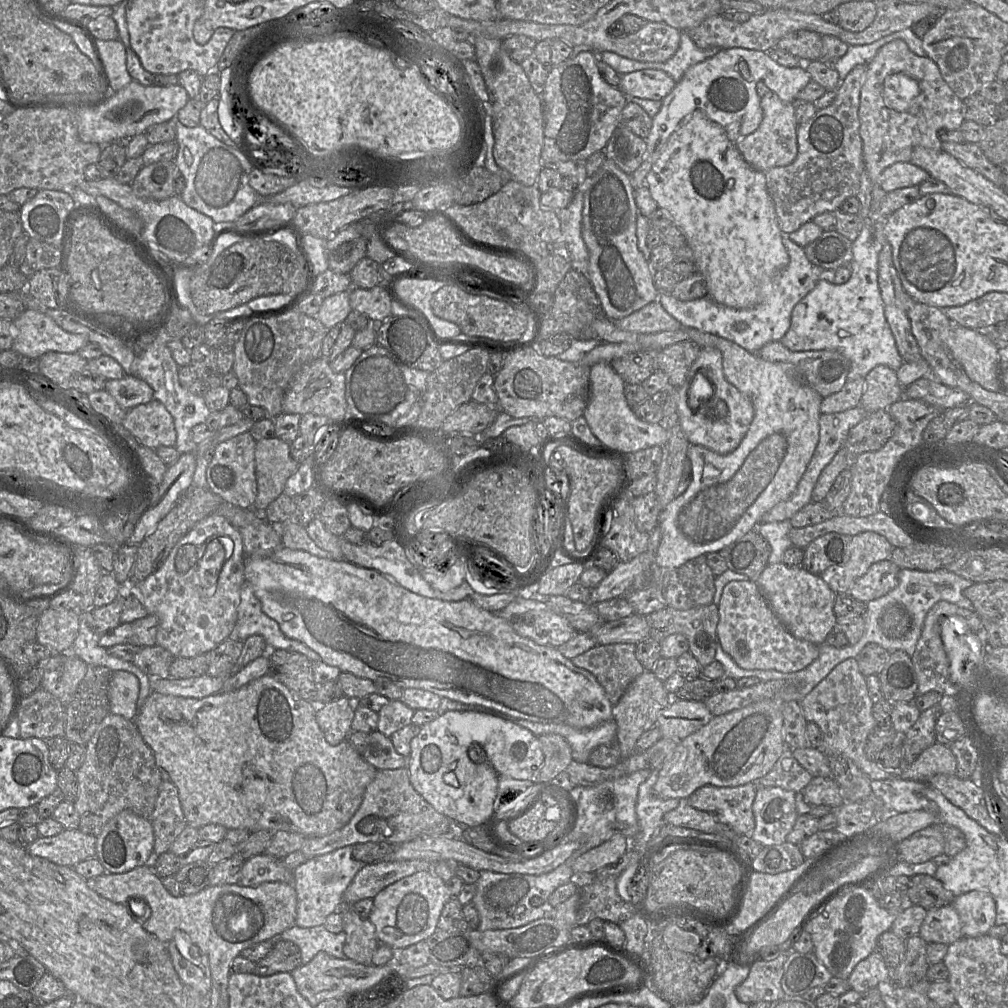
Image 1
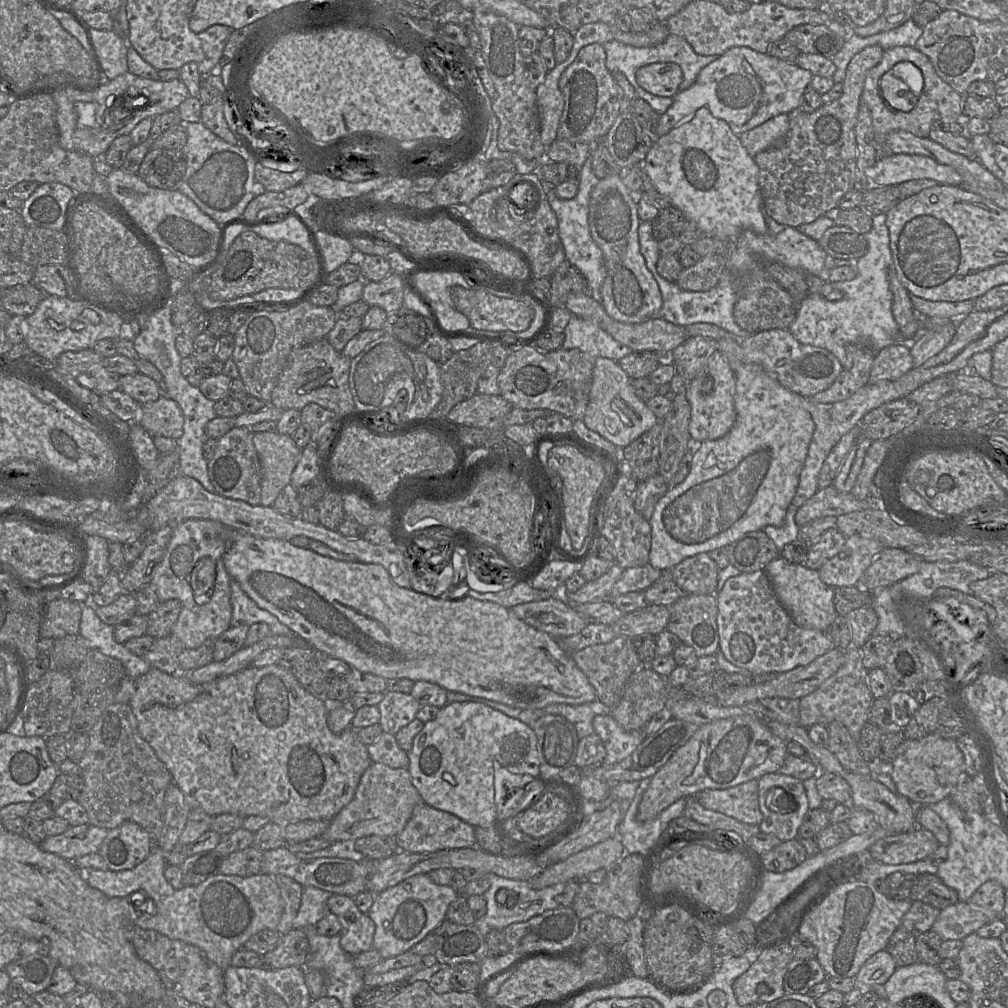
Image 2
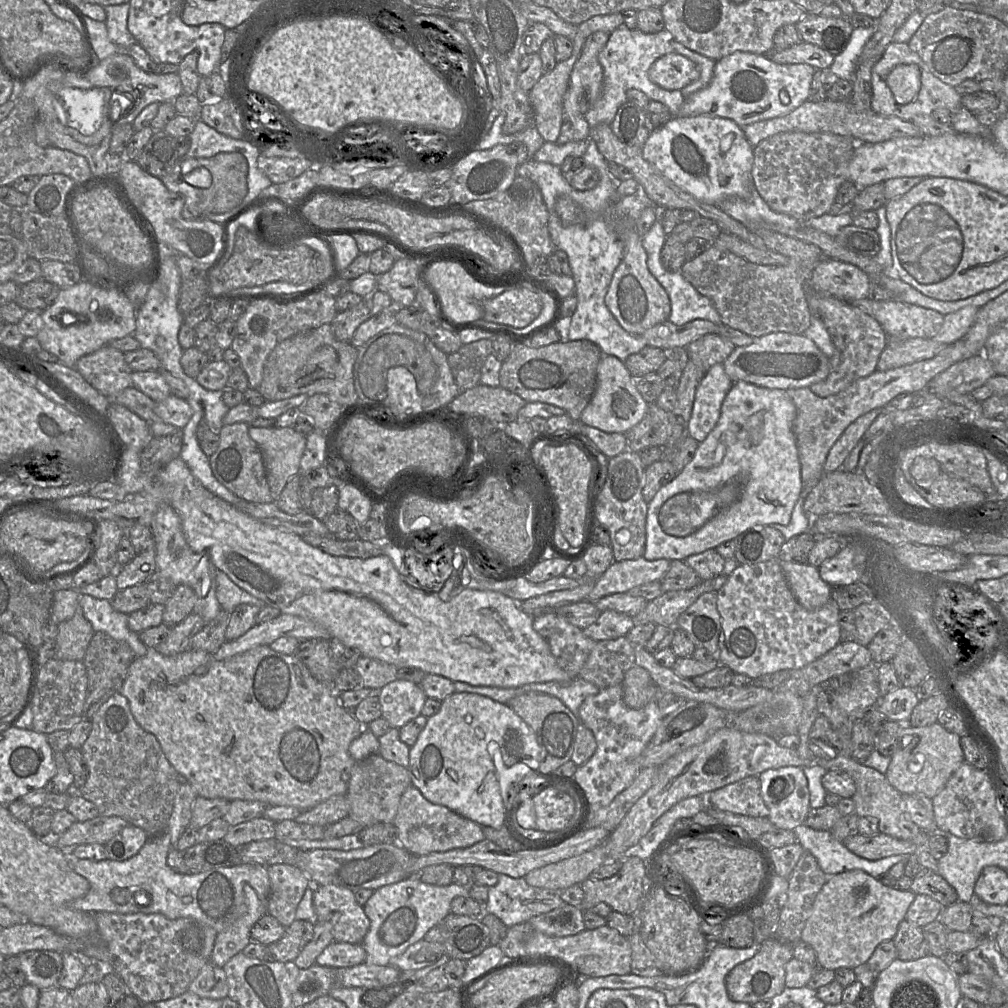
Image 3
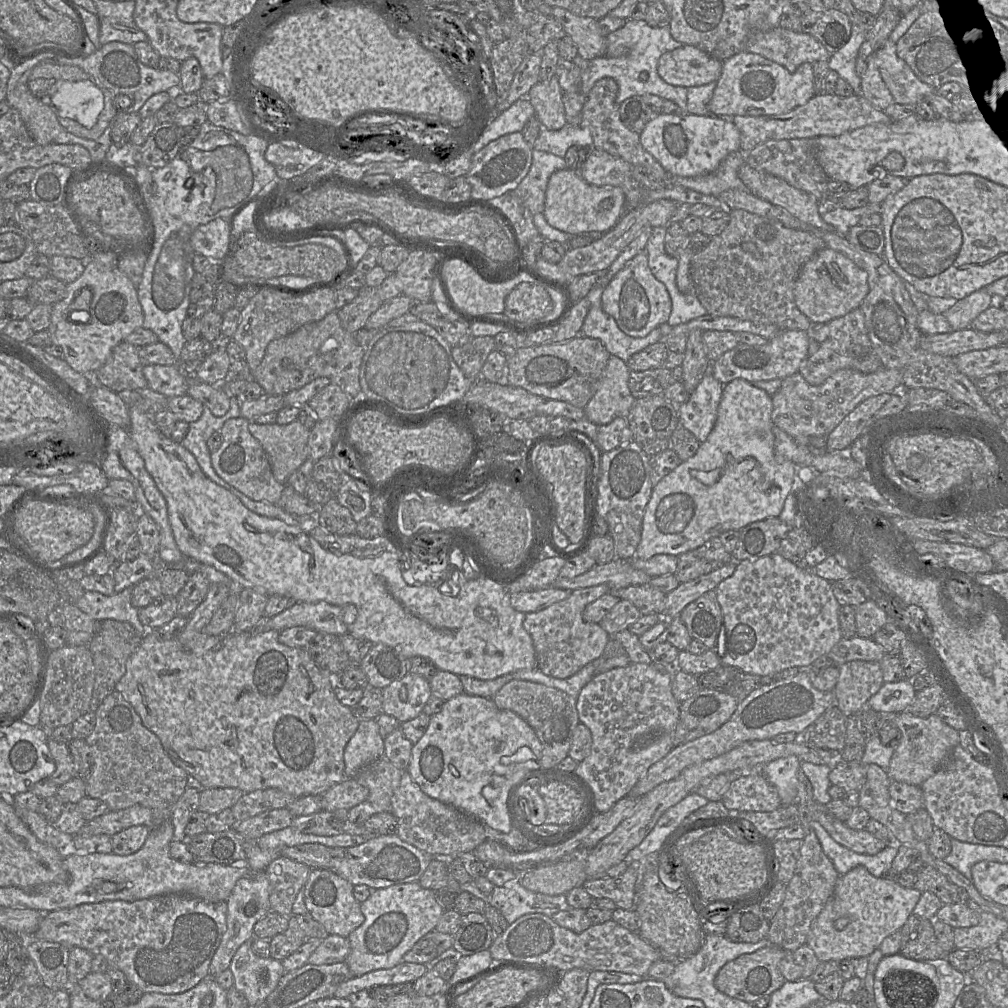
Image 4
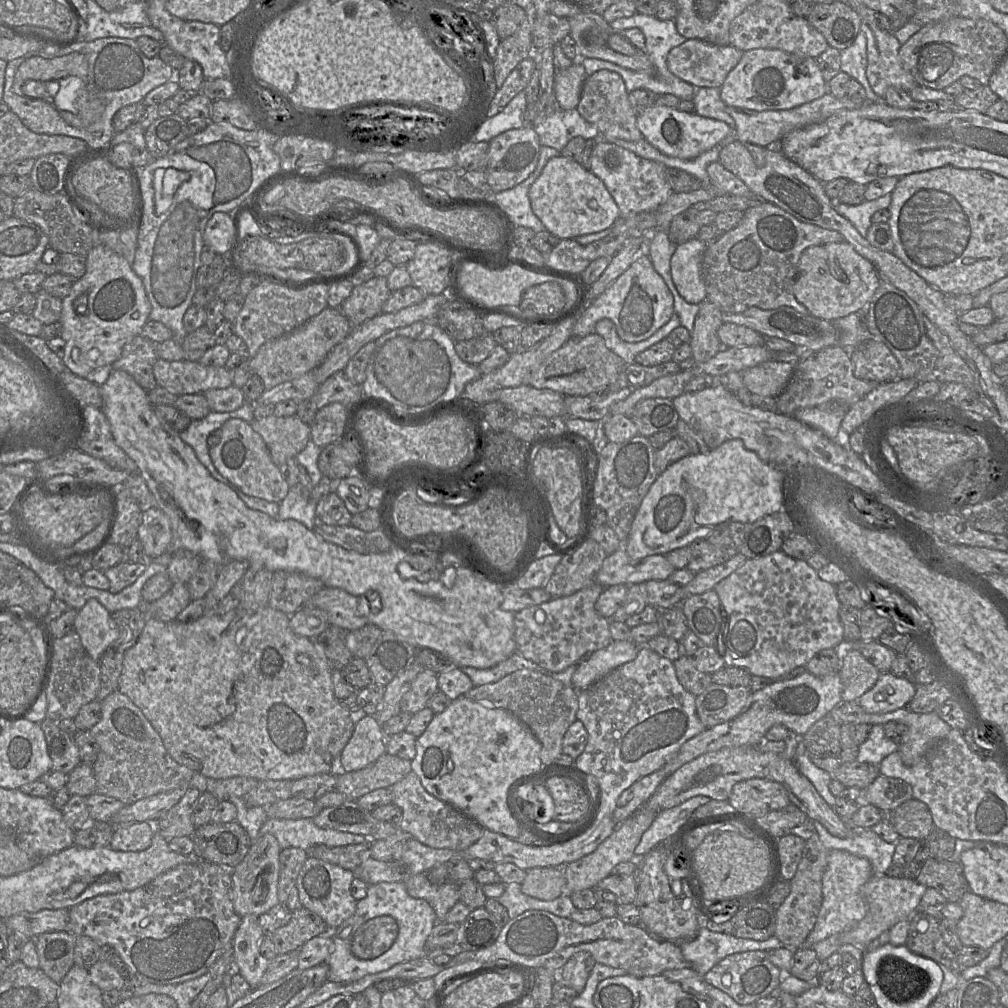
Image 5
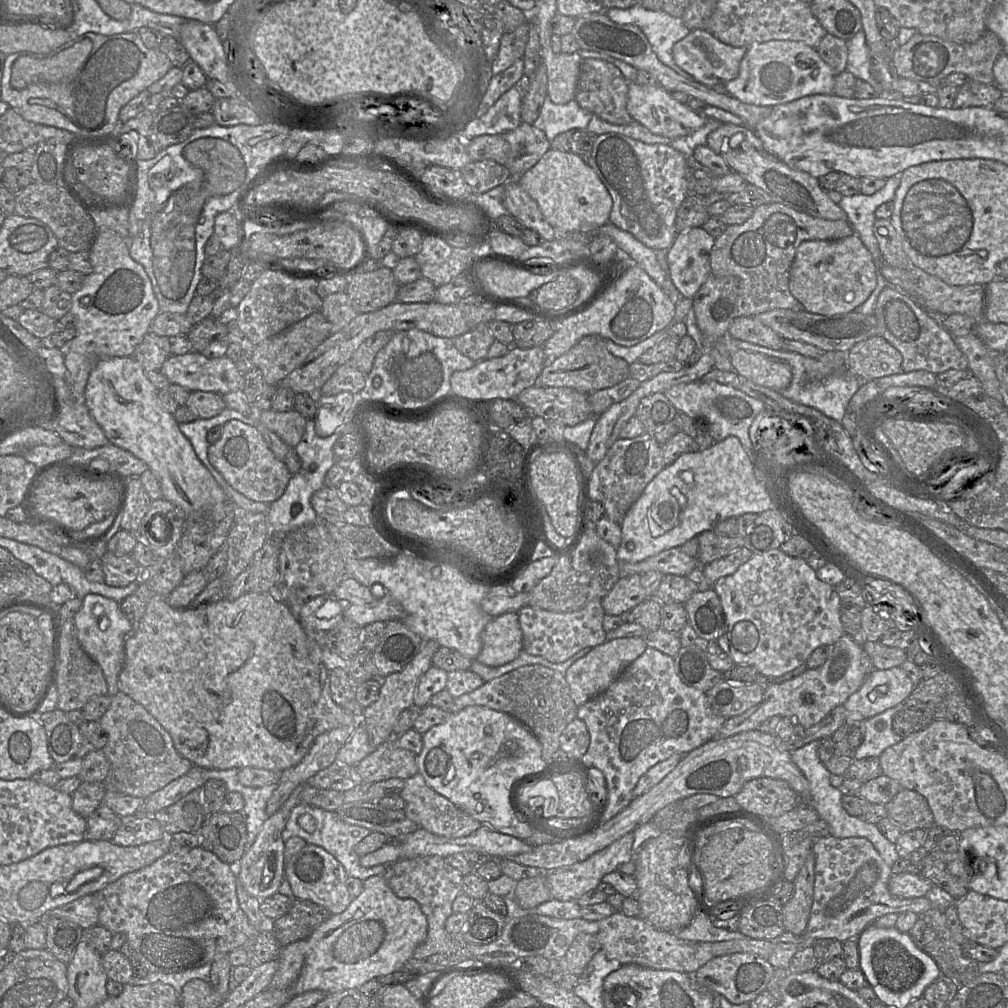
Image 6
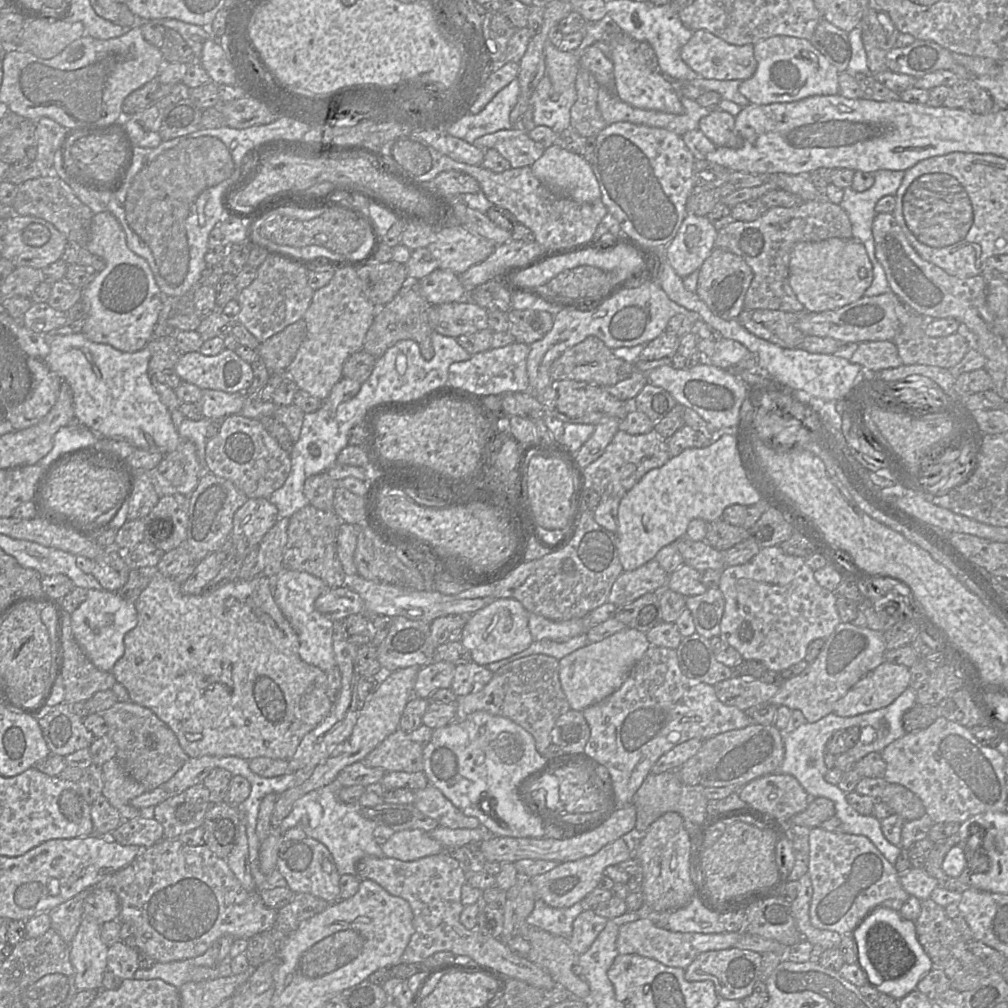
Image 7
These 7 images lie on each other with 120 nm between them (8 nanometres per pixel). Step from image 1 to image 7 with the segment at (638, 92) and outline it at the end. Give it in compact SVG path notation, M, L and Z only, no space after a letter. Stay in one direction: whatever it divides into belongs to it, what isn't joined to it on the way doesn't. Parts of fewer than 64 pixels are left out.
M708 30L693 32L690 40L681 48L682 60L700 77L716 80L747 80L757 69L754 45L737 46L729 44Z

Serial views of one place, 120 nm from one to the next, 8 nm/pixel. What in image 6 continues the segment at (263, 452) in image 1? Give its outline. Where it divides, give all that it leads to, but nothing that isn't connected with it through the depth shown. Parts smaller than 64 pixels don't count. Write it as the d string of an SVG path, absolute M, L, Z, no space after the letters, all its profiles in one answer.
M270 409L259 412L259 422L295 448L304 435L307 419L294 409L287 412Z

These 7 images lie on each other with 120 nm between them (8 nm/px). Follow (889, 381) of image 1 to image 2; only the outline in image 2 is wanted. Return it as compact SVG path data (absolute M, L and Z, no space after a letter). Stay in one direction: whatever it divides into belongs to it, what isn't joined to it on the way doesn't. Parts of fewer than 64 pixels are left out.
M898 342L876 353L870 371L870 381L896 380L914 367L909 343Z

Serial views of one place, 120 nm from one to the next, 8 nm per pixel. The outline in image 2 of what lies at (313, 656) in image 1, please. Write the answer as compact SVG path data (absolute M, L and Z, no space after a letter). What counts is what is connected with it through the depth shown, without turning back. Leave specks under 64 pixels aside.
M231 579L231 626L245 624L251 626L254 623L266 623L274 635L287 637L297 636L290 628L282 624L276 616L261 609L241 588L240 584Z

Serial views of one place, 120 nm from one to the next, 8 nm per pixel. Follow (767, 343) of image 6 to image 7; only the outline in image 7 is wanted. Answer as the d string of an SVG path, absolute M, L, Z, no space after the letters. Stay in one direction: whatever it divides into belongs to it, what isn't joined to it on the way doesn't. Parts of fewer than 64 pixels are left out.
M744 309L737 320L755 336L782 348L795 349L806 337L797 328L797 321L808 313L806 309L800 312Z

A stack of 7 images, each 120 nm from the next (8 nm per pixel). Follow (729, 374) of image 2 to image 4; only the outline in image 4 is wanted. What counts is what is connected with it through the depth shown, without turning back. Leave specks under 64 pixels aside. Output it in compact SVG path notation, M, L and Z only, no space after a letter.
M708 372L688 400L678 407L679 422L703 443L717 420L723 384Z

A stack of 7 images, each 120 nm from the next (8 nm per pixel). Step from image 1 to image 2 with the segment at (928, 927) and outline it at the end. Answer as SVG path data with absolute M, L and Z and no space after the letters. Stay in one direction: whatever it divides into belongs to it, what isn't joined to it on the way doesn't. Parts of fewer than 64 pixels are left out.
M958 901L940 910L932 930L943 940L963 940L996 919L1004 919L1003 913L991 914L969 902Z

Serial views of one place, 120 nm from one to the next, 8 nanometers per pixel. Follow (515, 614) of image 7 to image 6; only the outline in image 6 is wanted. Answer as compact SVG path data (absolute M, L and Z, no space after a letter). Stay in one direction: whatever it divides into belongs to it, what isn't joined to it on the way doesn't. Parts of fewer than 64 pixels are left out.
M518 613L492 618L482 632L482 649L476 661L497 667L514 660L523 649Z

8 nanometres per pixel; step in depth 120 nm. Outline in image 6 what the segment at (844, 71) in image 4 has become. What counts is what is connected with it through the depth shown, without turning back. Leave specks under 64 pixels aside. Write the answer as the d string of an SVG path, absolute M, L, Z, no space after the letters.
M858 31L850 40L848 40L847 48L848 57L846 71L853 74L856 78L871 84L878 95L881 95L881 85L878 80L872 76L871 57L864 32Z

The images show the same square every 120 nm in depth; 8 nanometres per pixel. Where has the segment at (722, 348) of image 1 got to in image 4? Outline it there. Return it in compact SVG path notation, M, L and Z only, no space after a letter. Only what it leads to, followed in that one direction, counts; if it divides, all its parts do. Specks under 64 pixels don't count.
M734 379L723 386L717 420L706 441L700 444L693 457L682 461L652 488L635 557L648 560L657 554L679 556L727 530L741 530L752 522L779 517L787 496L794 495L799 488L798 466L776 456L771 413L772 396L752 383Z

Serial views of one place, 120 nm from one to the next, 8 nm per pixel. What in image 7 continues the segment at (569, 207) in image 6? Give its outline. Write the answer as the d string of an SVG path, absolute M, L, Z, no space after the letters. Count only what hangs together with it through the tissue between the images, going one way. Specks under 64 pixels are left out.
M554 144L546 148L530 168L543 185L558 195L568 196L581 203L601 199L592 166L581 155Z

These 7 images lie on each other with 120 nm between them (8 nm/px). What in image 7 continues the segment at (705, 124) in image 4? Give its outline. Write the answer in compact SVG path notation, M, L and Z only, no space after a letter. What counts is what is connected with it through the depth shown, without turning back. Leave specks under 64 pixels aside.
M621 32L610 38L614 67L614 93L625 103L640 109L656 110L671 114L681 114L683 106L674 82L659 69L653 69L642 61L640 42Z

